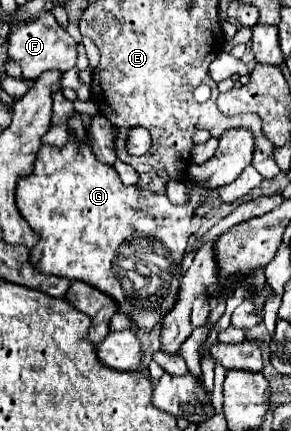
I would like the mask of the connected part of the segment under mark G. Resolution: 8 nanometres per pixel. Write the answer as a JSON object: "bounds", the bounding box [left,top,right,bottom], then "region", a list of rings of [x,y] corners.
{"bounds":[17,129,255,329],"region":[[[227,129],[219,139],[219,149],[213,159],[201,165],[189,167],[189,177],[195,179],[201,187],[189,189],[189,205],[173,205],[165,194],[149,193],[139,187],[127,187],[121,183],[113,165],[101,163],[91,149],[91,137],[85,133],[83,139],[77,139],[75,131],[69,131],[69,141],[63,147],[41,145],[35,167],[29,175],[21,177],[17,183],[17,207],[25,221],[41,235],[37,249],[31,253],[31,261],[41,273],[65,277],[69,281],[85,281],[103,293],[115,297],[119,311],[127,313],[139,329],[153,329],[157,321],[165,317],[173,297],[177,297],[177,287],[181,279],[179,263],[187,249],[187,239],[191,235],[189,221],[195,209],[203,203],[205,195],[221,185],[235,181],[247,165],[253,161],[255,137],[249,129]]]}

